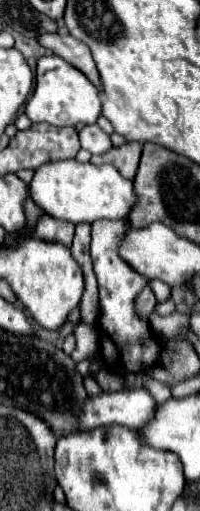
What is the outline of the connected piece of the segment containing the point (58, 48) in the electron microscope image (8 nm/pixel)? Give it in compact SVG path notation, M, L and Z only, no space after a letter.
M43 34L39 36L39 44L53 50L57 56L61 56L65 62L69 62L71 66L75 66L77 70L81 70L97 88L99 92L103 92L101 78L97 72L97 66L91 58L91 52L87 50L87 46L83 46L83 42L67 36L59 36L59 34Z

